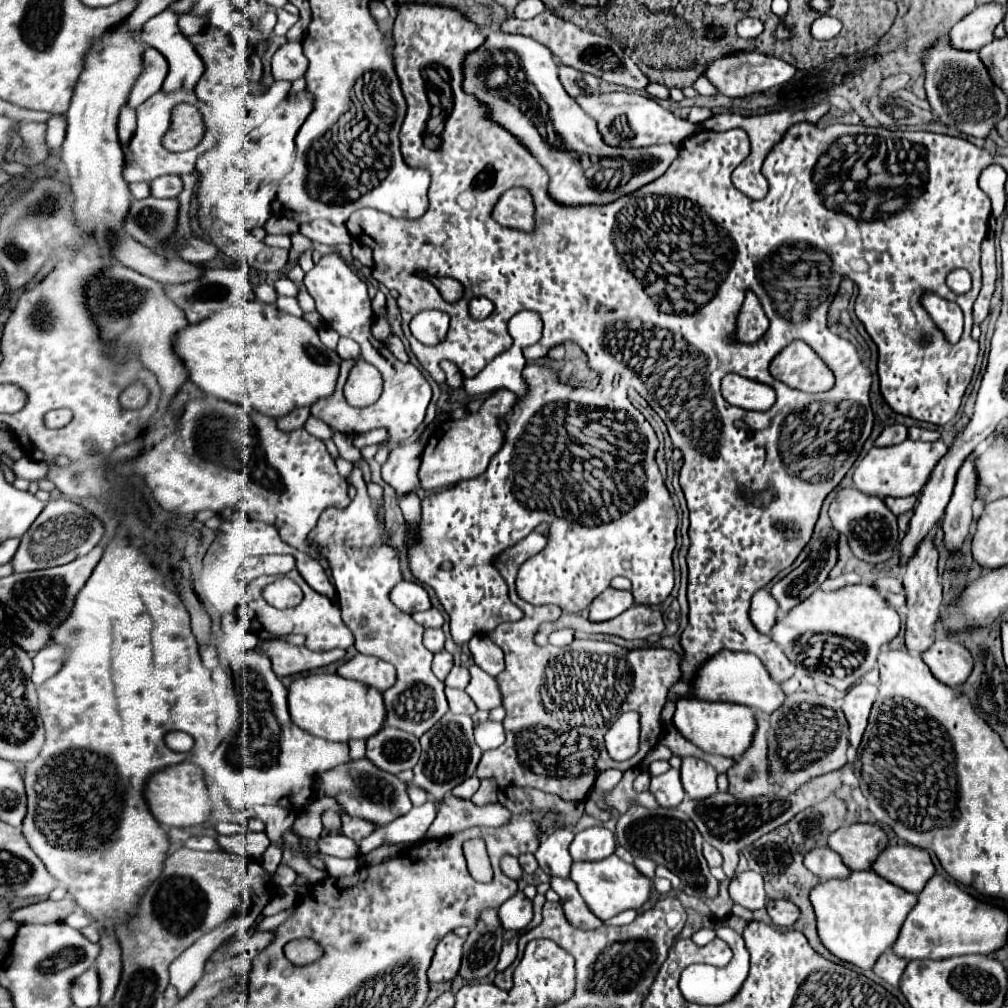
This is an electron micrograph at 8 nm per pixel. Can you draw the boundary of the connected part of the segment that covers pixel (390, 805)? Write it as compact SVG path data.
M368 759L352 761L348 765L336 767L334 771L326 771L326 775L322 775L318 781L320 783L318 791L322 795L336 795L338 803L344 805L348 815L366 819L376 827L384 827L394 819L406 815L412 809L412 801L406 793L406 785L398 777L394 777L392 773L384 773L384 771L376 773L376 771L378 769L370 767Z

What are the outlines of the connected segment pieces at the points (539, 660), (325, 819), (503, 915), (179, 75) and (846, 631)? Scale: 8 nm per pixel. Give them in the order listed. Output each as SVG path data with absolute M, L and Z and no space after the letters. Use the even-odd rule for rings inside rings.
M532 531L526 539L516 543L514 547L506 549L496 557L496 569L502 573L510 587L510 599L524 611L524 617L518 623L502 623L496 627L488 637L492 639L505 655L506 667L498 677L498 689L502 695L502 707L506 709L504 717L504 729L506 729L506 741L504 745L484 751L480 765L478 765L478 777L496 777L500 787L506 785L520 785L520 787L536 787L546 793L556 793L564 801L584 801L588 791L592 789L596 777L616 767L620 771L636 767L644 755L658 743L660 739L660 711L666 703L666 693L672 685L676 685L682 677L680 661L682 655L672 649L662 647L640 647L640 649L624 649L620 645L614 645L610 641L594 641L594 639L580 639L572 641L568 647L552 647L552 645L538 645L534 643L534 635L538 627L544 622L556 621L562 610L556 605L532 605L528 601L522 601L516 593L516 571L518 567L542 551L546 547L546 537ZM636 711L640 715L640 751L628 759L628 761L614 761L610 759L606 747L604 747L604 733L606 727L610 727L622 713Z
M326 809L324 813L322 813L322 823L324 823L324 827L326 829L340 829L340 817L338 817L338 813L336 811L330 811L330 809Z
M518 891L518 895L502 903L502 907L498 909L498 917L504 929L524 929L532 921L532 903L522 891Z
M166 9L162 11L160 15L148 19L144 23L144 29L142 29L142 41L150 47L154 47L156 51L160 51L168 65L170 65L170 71L168 71L168 77L162 85L162 91L174 91L174 89L180 89L180 87L186 87L186 89L194 89L196 81L200 79L200 75L204 73L204 63L202 59L196 55L194 47L188 43L188 37L182 35L182 31L178 29L178 15L172 11L172 9Z
M848 585L838 591L814 591L808 599L798 603L788 613L778 613L776 625L770 631L770 637L782 647L782 651L790 651L790 643L798 639L798 635L806 635L806 631L814 631L820 635L832 633L842 635L848 639L854 639L856 643L862 643L866 647L866 655L862 655L862 671L870 671L876 665L878 651L882 643L890 641L900 631L900 617L894 609L890 609L884 601L884 597L872 589L870 585Z

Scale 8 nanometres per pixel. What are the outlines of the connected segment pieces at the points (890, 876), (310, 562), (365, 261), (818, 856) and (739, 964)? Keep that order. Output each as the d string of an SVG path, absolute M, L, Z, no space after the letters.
M888 845L876 857L872 871L914 895L918 895L936 873L930 853L914 845Z
M296 549L294 559L296 559L296 569L300 571L300 575L304 577L304 581L306 581L314 591L330 599L336 597L337 593L334 584L316 559L312 559L310 555L306 555L306 553L298 551L298 549Z
M352 243L352 255L354 255L354 259L358 259L362 265L368 265L368 267L374 265L374 259L372 259L370 251L368 251L366 247L362 247L360 243Z
M822 847L822 849L812 849L806 853L804 857L804 867L808 871L812 871L816 877L820 877L822 881L826 879L844 879L850 871L844 867L842 859L830 849L830 847Z
M718 927L716 929L716 937L720 937L722 941L728 943L728 947L732 949L732 961L726 967L714 967L714 965L690 965L688 969L684 969L680 975L679 989L682 995L688 999L688 1002L703 1005L720 1005L728 1002L738 993L738 987L742 985L742 981L748 975L748 951L744 947L744 939L742 935L738 935L734 929L730 927Z

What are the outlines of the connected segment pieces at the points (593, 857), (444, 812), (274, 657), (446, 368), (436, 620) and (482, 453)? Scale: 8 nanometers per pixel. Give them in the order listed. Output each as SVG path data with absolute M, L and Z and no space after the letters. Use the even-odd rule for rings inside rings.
M590 827L576 833L570 843L570 855L574 861L602 861L616 851L614 835L604 827Z
M450 795L438 803L438 815L436 815L434 823L430 825L426 839L434 839L438 835L452 835L452 833L464 831L466 827L472 827L472 825L498 827L498 825L506 823L508 817L510 817L510 811L506 807L502 807L500 803L476 805L468 799Z
M284 639L266 641L266 643L262 643L260 651L270 659L272 671L280 677L330 665L330 663L342 659L346 653L344 649L330 649L330 651L314 653L314 651L306 649L304 645L298 647L298 645L284 641Z
M442 361L440 363L440 367L442 367L442 371L446 373L446 383L448 383L448 387L450 389L458 389L460 385L462 385L462 373L458 371L458 367L454 365L454 363L450 363L450 361Z
M428 609L428 611L420 611L420 613L412 613L412 617L422 625L422 627L442 627L444 617L438 609Z
M500 389L500 391L494 391L484 401L480 411L470 413L464 419L444 421L438 427L438 431L428 439L426 449L422 453L422 465L418 469L420 487L426 491L432 491L432 489L440 489L440 487L452 487L466 479L480 477L486 471L490 457L504 443L504 433L498 423L512 409L514 401L516 401L516 395L512 391Z

